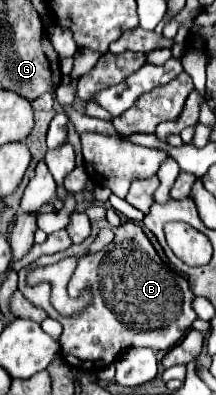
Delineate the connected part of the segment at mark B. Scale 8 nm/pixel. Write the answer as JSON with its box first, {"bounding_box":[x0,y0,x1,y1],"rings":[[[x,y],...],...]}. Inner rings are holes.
{"bounding_box":[19,221,197,371],"rings":[[[127,221],[121,227],[113,229],[113,233],[115,239],[95,255],[87,253],[87,247],[95,239],[95,233],[91,233],[91,237],[85,243],[71,245],[69,249],[55,255],[43,255],[33,263],[33,267],[41,267],[57,263],[65,257],[79,257],[77,269],[69,283],[69,297],[77,297],[85,285],[91,285],[93,303],[91,307],[87,307],[85,313],[77,317],[61,317],[51,307],[49,283],[27,287],[25,273],[29,271],[29,265],[19,271],[19,291],[25,295],[25,299],[45,309],[49,317],[57,319],[63,325],[63,335],[59,339],[63,359],[77,369],[87,371],[105,369],[117,359],[117,355],[123,349],[129,347],[169,351],[171,347],[175,347],[175,343],[179,343],[179,339],[197,319],[197,313],[193,309],[195,295],[191,293],[187,279],[175,273],[173,269],[167,269],[167,265],[161,261],[143,229]]]}

